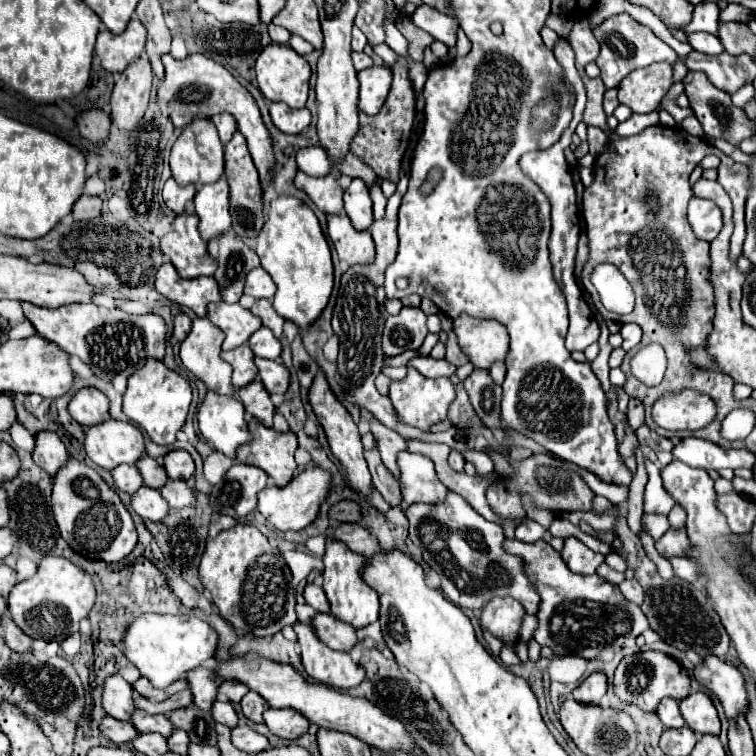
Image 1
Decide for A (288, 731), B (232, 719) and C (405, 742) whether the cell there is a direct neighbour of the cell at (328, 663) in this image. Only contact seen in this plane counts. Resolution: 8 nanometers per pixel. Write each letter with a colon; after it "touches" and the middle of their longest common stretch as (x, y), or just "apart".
A: apart
B: apart
C: touches (327, 685)

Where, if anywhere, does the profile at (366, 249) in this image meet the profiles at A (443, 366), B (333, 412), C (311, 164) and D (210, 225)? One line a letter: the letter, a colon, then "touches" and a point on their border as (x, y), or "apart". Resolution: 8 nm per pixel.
A: apart
B: apart
C: apart
D: apart

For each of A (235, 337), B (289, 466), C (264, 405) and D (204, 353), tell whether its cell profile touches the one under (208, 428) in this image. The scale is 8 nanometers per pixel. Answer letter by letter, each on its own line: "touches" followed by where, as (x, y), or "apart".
A: apart
B: touches (246, 442)
C: touches (242, 403)
D: touches (220, 394)

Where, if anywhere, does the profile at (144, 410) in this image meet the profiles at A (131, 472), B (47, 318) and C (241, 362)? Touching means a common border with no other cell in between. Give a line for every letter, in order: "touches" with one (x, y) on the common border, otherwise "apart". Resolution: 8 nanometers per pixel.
A: apart
B: touches (143, 365)
C: apart

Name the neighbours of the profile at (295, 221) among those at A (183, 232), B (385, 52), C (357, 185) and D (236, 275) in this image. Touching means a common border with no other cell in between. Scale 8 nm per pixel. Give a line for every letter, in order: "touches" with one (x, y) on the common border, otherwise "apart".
A: apart
B: apart
C: apart
D: touches (257, 256)

